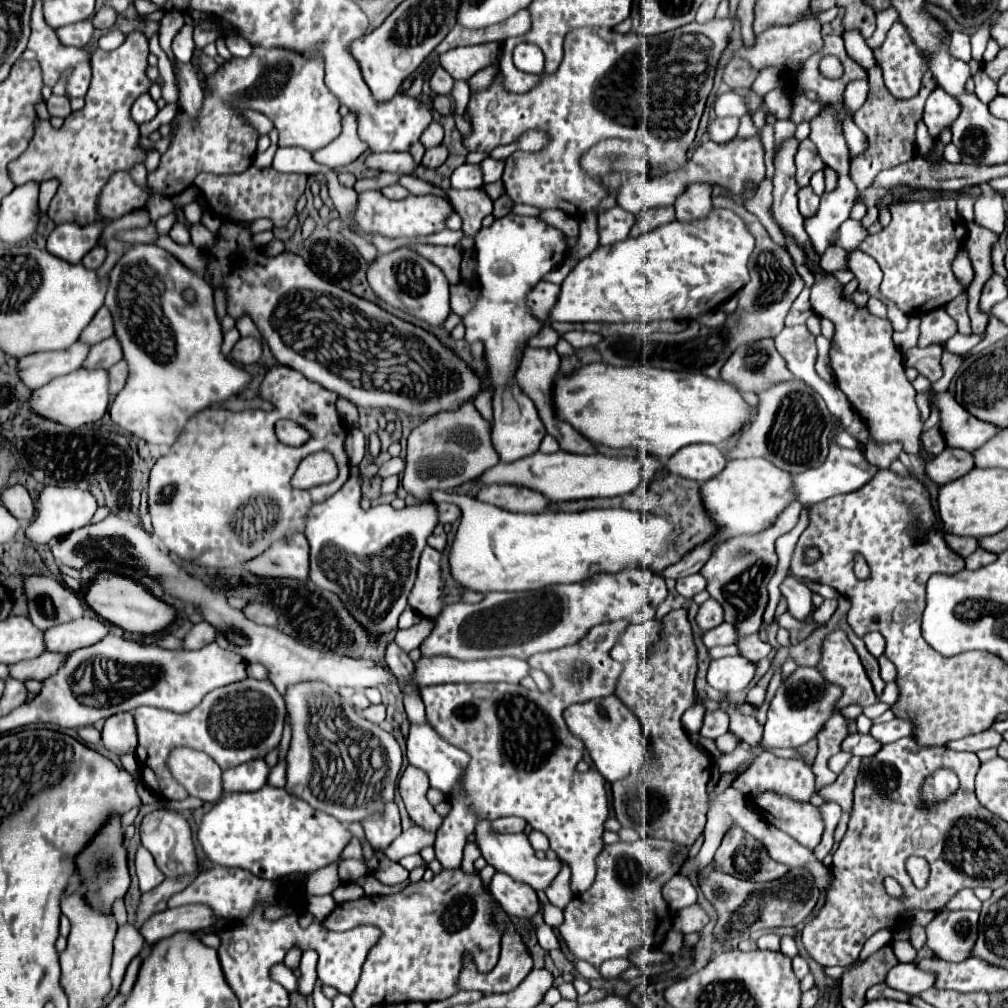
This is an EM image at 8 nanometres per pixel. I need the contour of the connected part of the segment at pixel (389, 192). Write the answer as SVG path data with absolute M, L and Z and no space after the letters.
M399 183L389 185L389 187L383 187L381 193L383 193L385 197L389 197L389 199L405 199L405 197L409 195L409 191L407 191L405 187L401 187Z

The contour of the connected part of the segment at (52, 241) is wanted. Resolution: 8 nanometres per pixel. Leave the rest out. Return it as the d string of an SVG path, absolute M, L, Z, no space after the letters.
M61 223L57 225L49 239L47 251L65 259L67 263L79 263L85 253L89 253L101 235L101 225L85 225L79 227L77 223Z

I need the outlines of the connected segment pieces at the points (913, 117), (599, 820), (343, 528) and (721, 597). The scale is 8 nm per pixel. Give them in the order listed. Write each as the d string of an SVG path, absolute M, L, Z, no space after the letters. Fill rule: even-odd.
M873 67L867 73L869 73L869 87L871 89L869 89L869 97L867 97L865 105L855 113L855 123L869 137L869 149L863 155L859 155L859 157L855 157L851 161L851 171L849 171L853 183L857 185L859 191L865 191L869 187L869 183L873 183L873 179L875 179L875 175L879 171L895 167L895 165L905 163L905 161L915 157L915 153L917 153L915 129L917 129L917 123L923 119L923 107L925 107L927 97L937 87L935 75L925 73L921 91L915 97L911 97L911 99L895 99L887 91L887 87L883 83L883 77L879 75L879 67Z
M613 621L613 623L601 623L587 631L585 637L581 637L577 643L547 651L547 653L535 653L527 659L531 667L539 667L547 673L551 681L549 691L539 689L525 689L521 685L507 685L507 683L447 683L447 685L431 685L421 689L421 699L425 703L427 721L435 727L435 731L445 737L449 743L457 745L459 749L467 751L471 755L469 771L465 773L465 779L461 779L461 791L465 791L465 797L471 797L477 807L481 807L481 815L489 815L489 819L517 815L523 817L533 829L547 835L551 841L551 849L559 855L561 861L565 861L571 867L571 889L575 895L587 891L597 875L597 855L605 847L603 843L603 823L609 817L609 801L607 801L607 789L605 779L589 769L587 773L577 773L577 763L583 759L585 745L581 739L577 739L565 725L563 711L573 703L593 701L607 697L615 691L617 677L621 673L621 665L609 657L611 647L615 645L617 637L627 627L627 621ZM569 659L585 659L593 667L593 675L589 677L583 687L573 687L567 679L561 679L561 667L569 663Z
M355 473L349 475L349 481L329 499L315 503L305 517L305 537L311 547L311 571L309 579L325 589L335 593L351 617L365 629L371 641L379 641L397 629L397 619L407 607L407 597L413 589L417 577L417 563L423 547L427 545L427 537L437 525L437 511L433 511L433 503L417 503L405 509L393 509L391 505L375 505L369 511L363 511L361 505L361 483Z
M791 503L777 517L773 527L753 533L753 535L739 535L739 537L719 543L713 549L709 561L701 569L701 575L707 579L707 591L711 593L711 597L715 601L721 603L721 607L725 611L725 621L737 629L737 635L739 635L737 643L751 633L759 633L759 625L763 623L763 611L765 611L765 603L767 603L767 583L777 571L775 541L797 525L801 509L803 509L801 503ZM739 549L749 549L751 551L749 557L737 559Z

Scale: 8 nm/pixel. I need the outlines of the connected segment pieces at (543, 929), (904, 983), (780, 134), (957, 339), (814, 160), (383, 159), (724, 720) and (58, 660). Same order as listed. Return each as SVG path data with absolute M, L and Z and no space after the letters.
M543 923L543 925L537 927L537 941L539 941L539 945L541 945L545 951L559 949L559 939L557 939L555 931L553 931L547 923Z
M897 963L889 971L885 983L893 989L899 989L899 991L905 991L911 995L919 995L921 991L931 989L935 985L935 979L937 979L935 973L919 969L917 963Z
M789 119L777 121L777 123L775 123L775 149L773 149L773 161L775 161L775 155L779 153L781 145L783 145L783 141L791 139L793 133L795 133L795 125L793 125Z
M971 333L971 335L953 335L947 343L945 343L945 349L951 351L951 353L957 353L957 355L965 355L969 353L977 343L981 343L985 339L985 333L977 335L977 333Z
M805 139L805 141L799 143L799 151L795 155L795 165L797 165L795 179L797 179L797 185L799 187L807 187L811 175L815 171L819 171L819 169L825 167L825 163L817 155L817 149L813 147L813 143L809 139Z
M371 153L365 159L365 167L377 171L399 171L409 175L417 165L411 153Z
M721 709L717 711L707 711L705 717L703 717L703 725L699 729L699 733L703 737L709 737L709 739L717 739L721 737L723 733L729 731L729 715L725 715Z
M45 651L41 653L37 659L25 661L25 663L15 663L9 667L9 675L21 681L27 679L37 679L37 681L45 681L47 677L55 675L61 665L65 663L67 655L65 653L53 653L53 651Z

